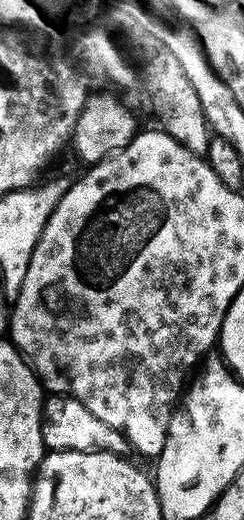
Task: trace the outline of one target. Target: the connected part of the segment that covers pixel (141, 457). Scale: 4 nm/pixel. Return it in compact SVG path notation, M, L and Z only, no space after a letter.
M48 403L44 406L44 416L40 418L40 440L49 450L103 455L133 475L144 475L140 473L148 469L148 453L144 450L147 448L141 447L117 425L104 420L100 414L92 413L79 403L71 404L52 405Z

